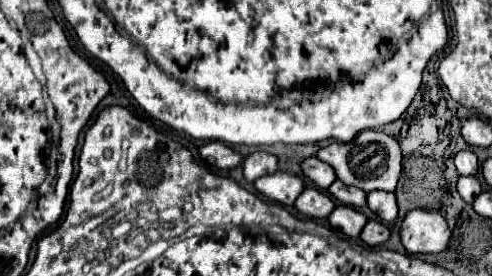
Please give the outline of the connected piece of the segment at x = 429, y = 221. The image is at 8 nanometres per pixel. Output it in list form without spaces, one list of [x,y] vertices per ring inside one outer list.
[[[411,210],[401,224],[401,244],[413,256],[447,250],[451,230],[445,218],[433,210]]]

